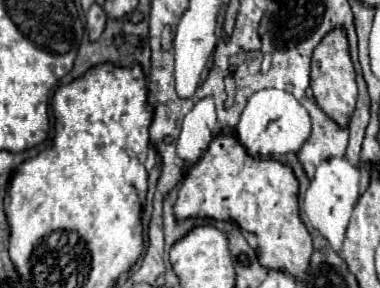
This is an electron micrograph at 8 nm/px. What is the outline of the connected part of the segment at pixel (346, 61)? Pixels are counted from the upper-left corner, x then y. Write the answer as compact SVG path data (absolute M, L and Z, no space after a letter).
M334 27L314 49L312 55L312 73L310 87L314 91L314 99L322 111L326 111L336 123L348 125L348 119L356 105L356 73L348 51L348 39L344 27Z

